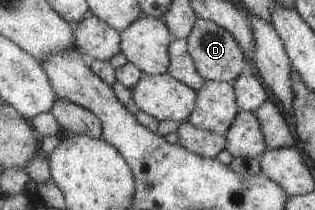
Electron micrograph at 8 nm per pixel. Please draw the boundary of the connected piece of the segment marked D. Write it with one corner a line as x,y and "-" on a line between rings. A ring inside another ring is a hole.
199,16
199,20
195,22
195,28
187,39
197,70
205,80
233,83
244,72
247,72
248,60
239,42
229,30
225,30
216,22

